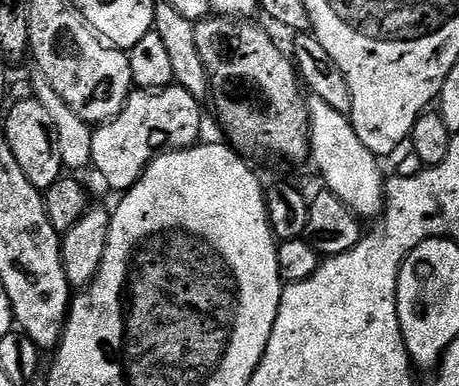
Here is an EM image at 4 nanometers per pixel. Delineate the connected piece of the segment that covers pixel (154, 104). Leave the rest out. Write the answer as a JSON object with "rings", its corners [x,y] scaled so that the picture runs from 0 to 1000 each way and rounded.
{"rings":[[[388,223],[288,236],[264,295],[233,321],[214,324],[203,339],[198,422],[205,443],[216,443],[218,461],[237,484],[253,487],[253,500],[275,497],[312,459],[312,443],[329,427],[346,396],[386,383],[423,383],[436,370],[434,339],[442,332],[442,277],[429,254],[420,254],[420,244],[412,244],[412,233]]]}

